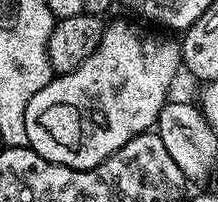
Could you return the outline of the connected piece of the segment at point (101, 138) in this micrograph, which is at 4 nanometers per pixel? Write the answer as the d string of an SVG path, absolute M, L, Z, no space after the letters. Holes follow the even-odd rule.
M113 24L110 28L108 25L97 48L79 67L44 84L35 98L31 98L25 115L28 147L47 162L61 164L65 168L97 168L108 156L128 149L135 137L150 131L170 99L169 87L181 68L180 46L172 40L172 35L161 35L165 36L144 36L125 24ZM71 82L75 82L77 88L69 88Z

